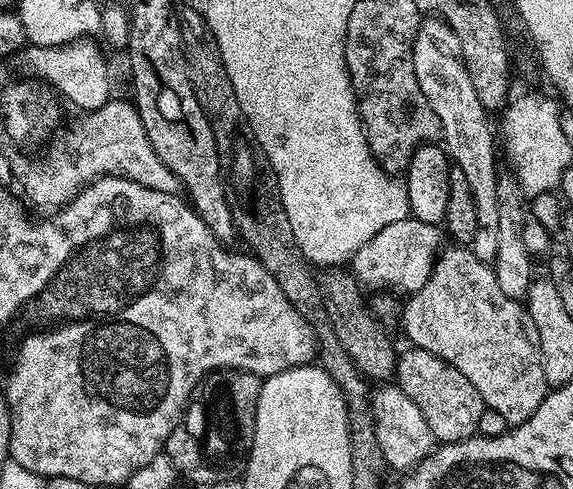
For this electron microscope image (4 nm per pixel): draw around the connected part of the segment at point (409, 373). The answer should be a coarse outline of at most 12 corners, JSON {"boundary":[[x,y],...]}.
{"boundary":[[424,349],[398,354],[394,380],[436,442],[478,434],[481,395]]}

